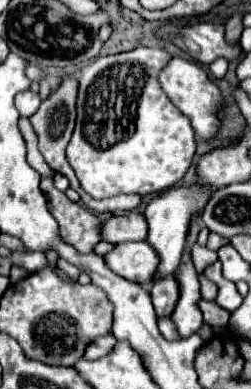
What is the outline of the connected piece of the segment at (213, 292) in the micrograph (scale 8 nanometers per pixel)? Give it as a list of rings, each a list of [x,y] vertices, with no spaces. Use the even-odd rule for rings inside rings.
[[[199,274],[199,282],[201,282],[201,296],[205,300],[215,300],[217,296],[217,286],[211,284],[211,280],[205,278],[205,274]]]

